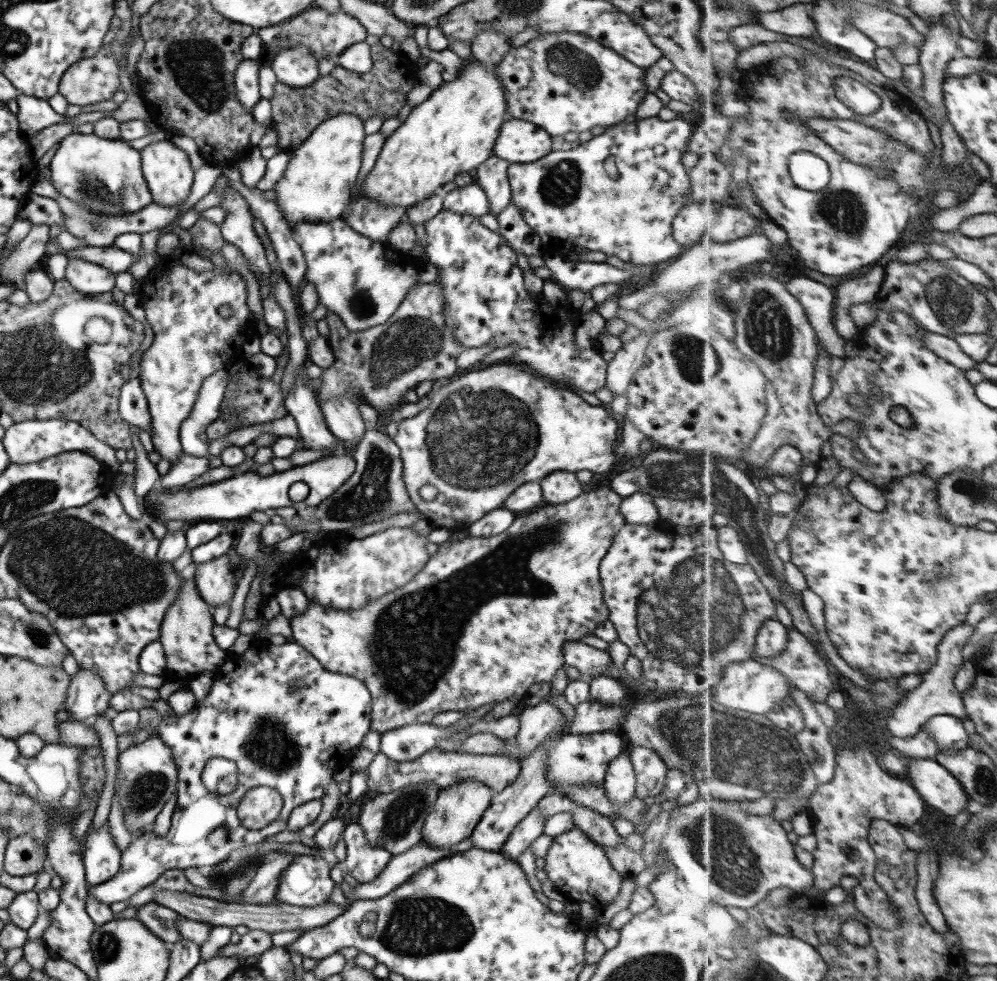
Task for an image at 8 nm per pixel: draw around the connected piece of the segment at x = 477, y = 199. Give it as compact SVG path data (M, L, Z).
M472 182L464 187L458 187L449 193L443 193L443 208L452 212L480 217L488 214L488 197L481 186Z

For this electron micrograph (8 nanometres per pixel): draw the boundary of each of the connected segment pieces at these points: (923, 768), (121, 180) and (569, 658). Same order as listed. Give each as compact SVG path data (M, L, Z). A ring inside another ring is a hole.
M912 758L910 777L914 788L938 810L952 817L964 809L968 810L971 795L960 779L937 762L937 758Z
M75 131L58 143L48 168L59 194L92 212L132 214L153 202L141 169L141 154L122 138L105 139Z
M566 641L561 651L566 666L574 666L592 678L605 677L604 671L612 663L609 653L581 641Z

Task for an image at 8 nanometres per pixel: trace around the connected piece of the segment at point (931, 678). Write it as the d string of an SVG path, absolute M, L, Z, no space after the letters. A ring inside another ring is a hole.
M963 623L952 629L948 636L939 646L939 661L937 666L930 672L924 673L922 683L914 690L907 693L907 697L898 705L898 708L890 714L888 718L888 728L894 737L910 738L922 732L925 724L930 722L931 718L939 714L951 714L960 718L969 718L966 703L961 690L955 683L957 674L966 664L964 661L964 648L968 646L970 638L978 632L978 627L973 624Z

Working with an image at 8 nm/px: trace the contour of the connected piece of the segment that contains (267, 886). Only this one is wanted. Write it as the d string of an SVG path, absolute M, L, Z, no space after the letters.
M281 852L275 853L274 858L267 863L261 864L250 880L248 888L244 890L243 905L268 905L273 902L280 885L280 875L291 865L295 854Z

